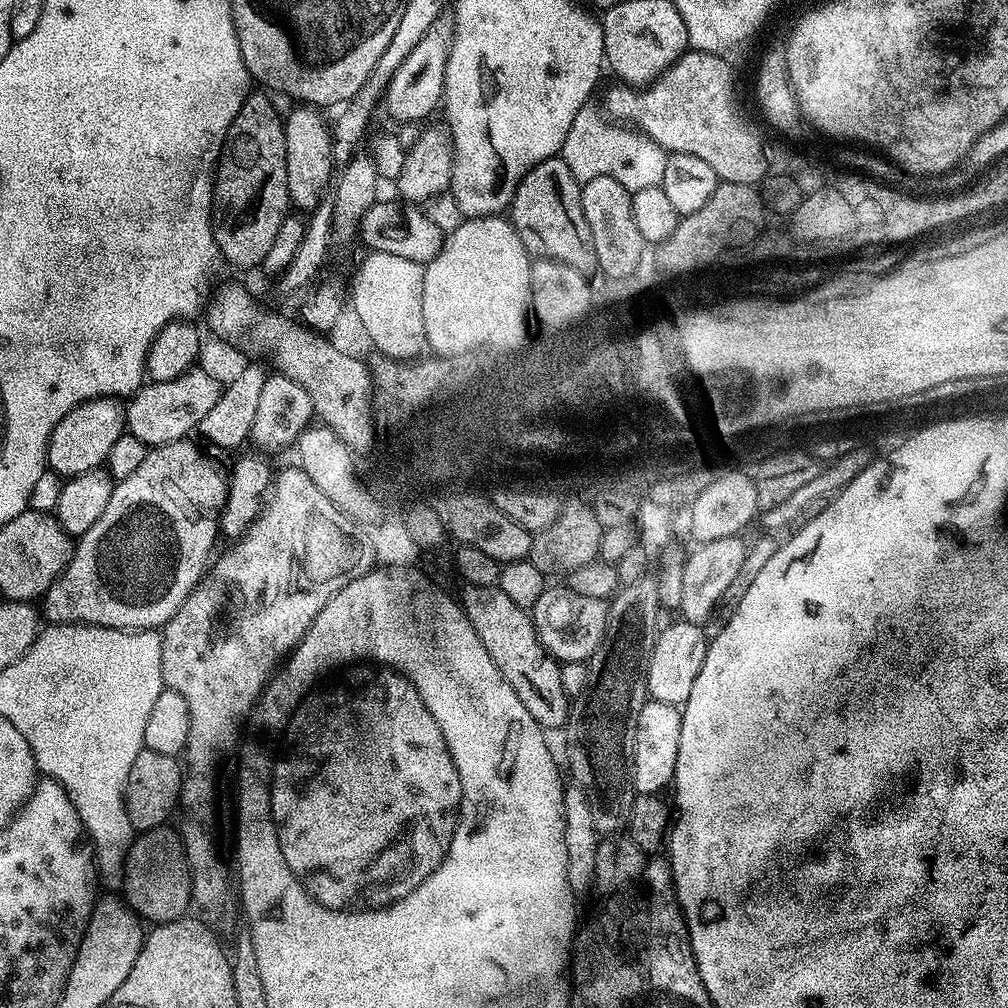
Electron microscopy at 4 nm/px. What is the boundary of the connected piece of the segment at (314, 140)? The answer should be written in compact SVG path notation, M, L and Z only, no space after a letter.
M296 106L289 116L283 117L284 141L286 142L286 182L288 183L288 199L300 208L315 209L321 203L324 187L329 187L334 176L332 163L332 130L325 113L316 106Z

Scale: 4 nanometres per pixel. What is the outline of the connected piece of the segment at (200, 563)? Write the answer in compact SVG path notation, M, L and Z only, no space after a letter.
M185 438L178 442L163 444L157 448L149 448L146 458L142 458L142 463L130 473L130 478L115 481L110 494L110 502L106 502L106 510L102 510L98 522L94 522L94 526L90 526L90 530L86 530L86 534L82 534L75 541L72 556L69 558L64 571L56 577L56 581L43 594L42 605L44 604L44 608L42 607L42 616L48 624L78 623L93 624L96 628L160 630L184 604L184 599L195 590L197 584L205 579L206 569L204 570L204 567L209 567L208 554L216 542L216 536L218 537L220 514L224 508L224 499L228 496L228 480L225 473L223 476L206 457L200 456L199 450L191 444L192 442L191 439Z

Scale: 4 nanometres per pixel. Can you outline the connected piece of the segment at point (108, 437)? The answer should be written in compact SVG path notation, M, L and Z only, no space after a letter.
M101 398L88 400L80 404L54 430L48 439L47 467L61 478L77 476L83 472L89 472L91 468L101 467L107 461L110 454L110 446L118 442L120 436L125 435L126 425L121 405L115 399Z

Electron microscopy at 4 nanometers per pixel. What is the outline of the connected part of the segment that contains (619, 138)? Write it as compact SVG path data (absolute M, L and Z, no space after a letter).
M588 106L580 110L574 118L574 123L563 142L560 157L575 180L583 184L593 181L594 178L610 177L630 193L651 186L659 187L669 157L667 152L643 133L606 122Z

